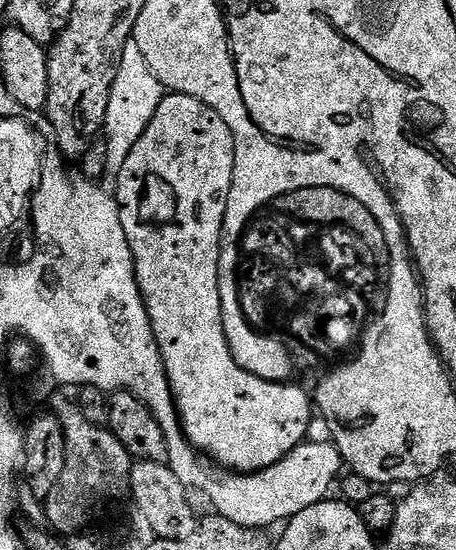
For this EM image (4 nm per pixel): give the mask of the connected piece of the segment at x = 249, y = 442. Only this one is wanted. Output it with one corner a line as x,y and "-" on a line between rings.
165,93
162,104
158,104
158,112
154,112
154,120
142,132
138,144
128,150
126,160
120,167
114,185
116,203
120,206
122,228
126,232
126,240
130,244
132,261
136,264
136,279
140,285
140,295
144,298
144,307
150,316
152,331
160,349
160,355
166,368
168,383
172,389
172,399
176,402
176,411
180,413
180,425
184,427
184,435
201,454
212,459
217,466
239,472
253,474
256,470
265,470
270,464
282,460
295,446
307,439
307,426
314,417
314,402
304,390
293,384
262,380
250,372
246,372
234,360
230,352
230,344
226,340
226,332
222,324
222,300
218,288
218,260
220,259
220,237
222,236
223,217
226,211
227,196
230,193
231,181
234,180
234,136
230,136
230,128
226,128
226,120
218,116
202,100
194,100
194,96

